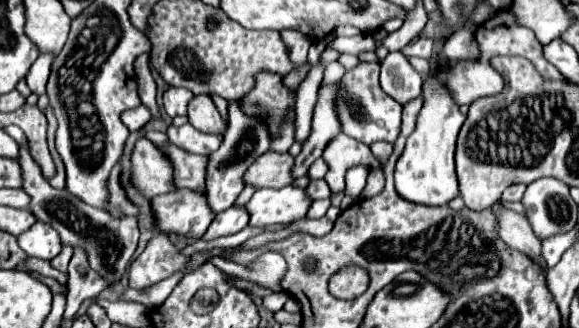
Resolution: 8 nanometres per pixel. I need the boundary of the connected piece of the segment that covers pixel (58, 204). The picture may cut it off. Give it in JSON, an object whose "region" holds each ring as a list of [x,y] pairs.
{"region":[[[28,146],[20,148],[18,162],[22,168],[22,190],[26,190],[26,194],[30,194],[30,206],[28,206],[30,212],[38,220],[50,222],[50,226],[60,234],[64,244],[86,248],[90,266],[94,270],[98,270],[98,274],[102,274],[110,284],[120,280],[138,246],[138,236],[140,236],[138,220],[134,216],[112,218],[108,212],[92,208],[88,204],[84,204],[80,198],[74,198],[68,190],[52,188],[50,182],[42,176],[42,170],[36,164],[36,160],[32,158]]]}

